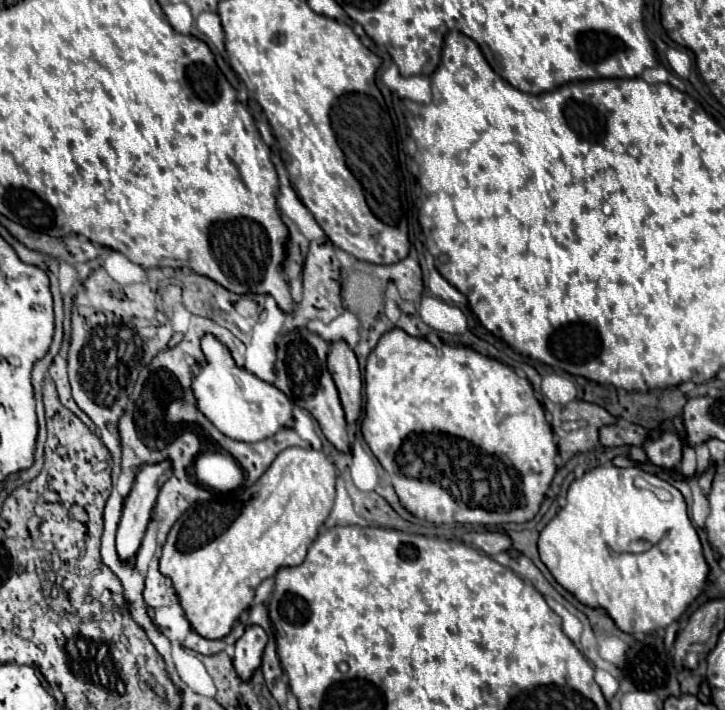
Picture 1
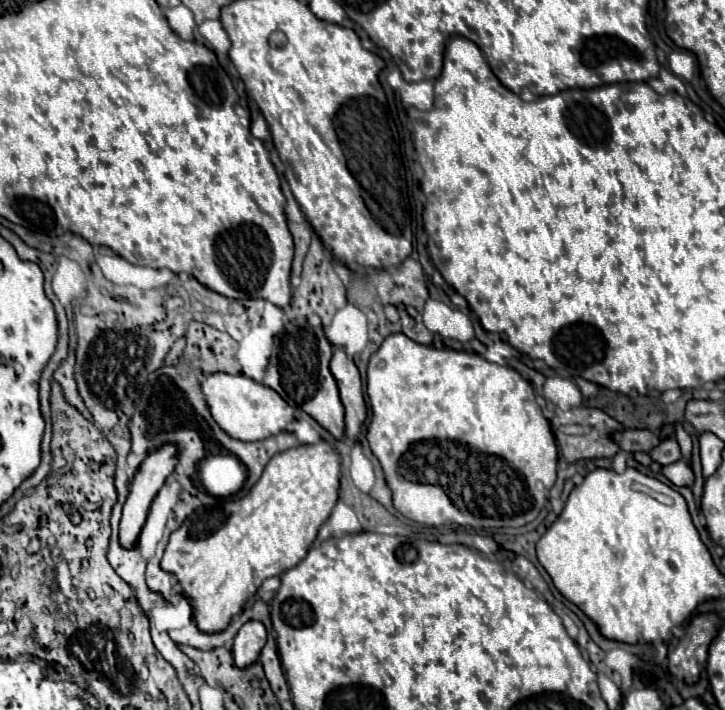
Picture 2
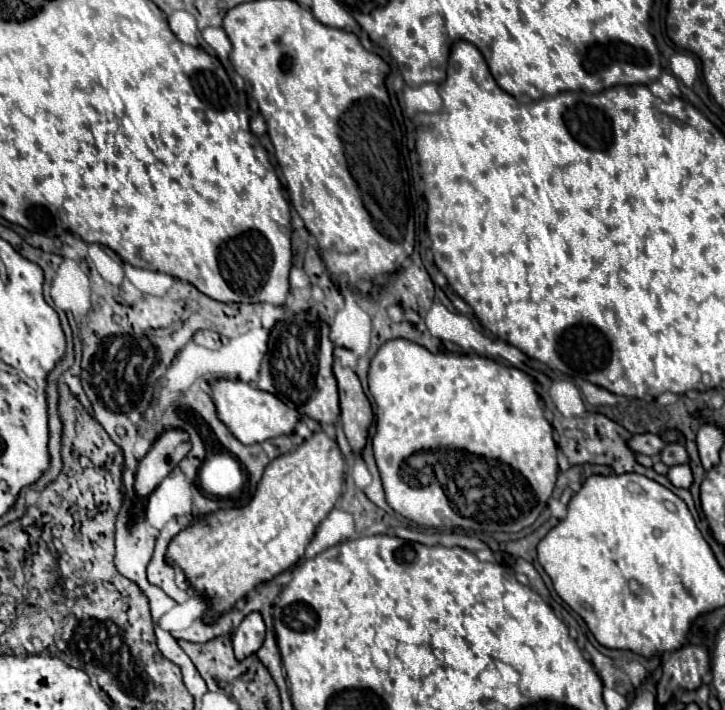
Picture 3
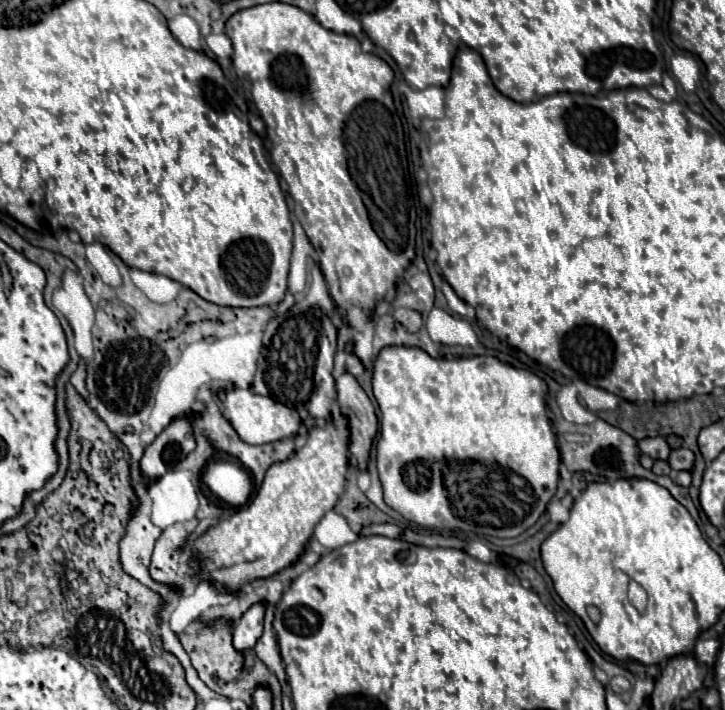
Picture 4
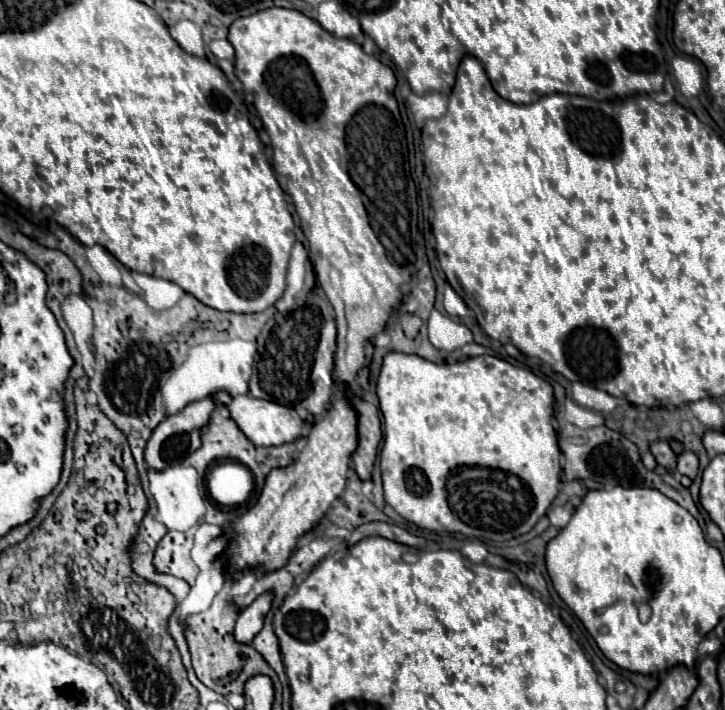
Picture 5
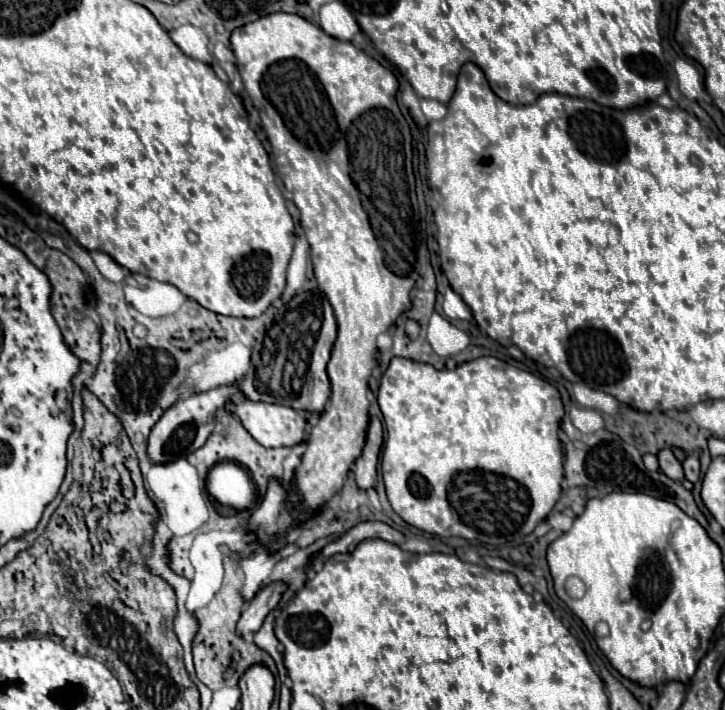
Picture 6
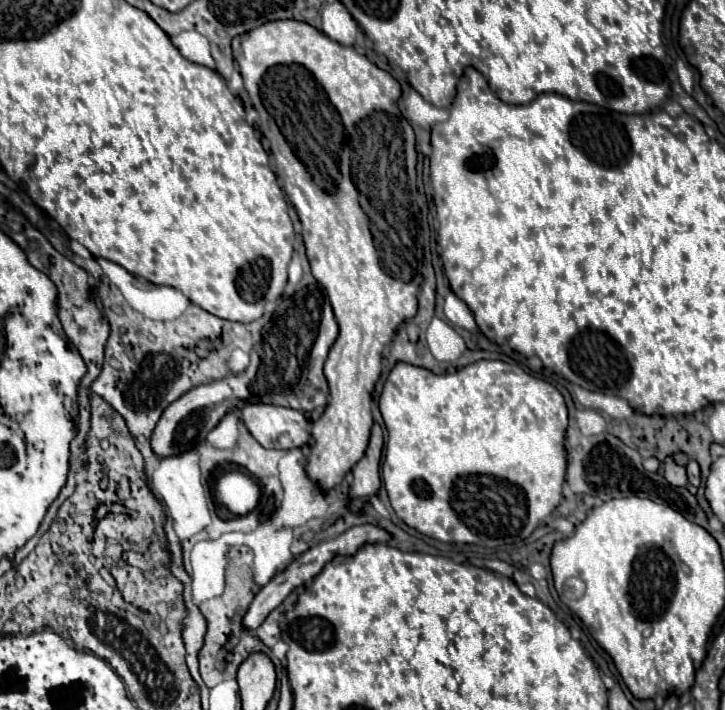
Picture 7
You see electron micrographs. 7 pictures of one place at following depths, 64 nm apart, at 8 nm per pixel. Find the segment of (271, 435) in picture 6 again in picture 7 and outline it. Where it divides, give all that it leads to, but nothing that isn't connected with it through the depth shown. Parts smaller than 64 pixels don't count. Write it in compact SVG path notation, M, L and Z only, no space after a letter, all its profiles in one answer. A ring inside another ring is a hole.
M248 404L242 408L248 432L264 448L302 448L310 442L310 420L292 408Z

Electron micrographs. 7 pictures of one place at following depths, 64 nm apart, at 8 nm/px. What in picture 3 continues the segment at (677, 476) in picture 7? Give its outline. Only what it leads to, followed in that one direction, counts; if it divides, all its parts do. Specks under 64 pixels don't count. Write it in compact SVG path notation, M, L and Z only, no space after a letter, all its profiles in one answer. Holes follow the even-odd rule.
M636 434L632 436L630 444L628 444L634 452L638 454L646 454L646 456L658 456L664 448L664 442L660 436L656 434Z

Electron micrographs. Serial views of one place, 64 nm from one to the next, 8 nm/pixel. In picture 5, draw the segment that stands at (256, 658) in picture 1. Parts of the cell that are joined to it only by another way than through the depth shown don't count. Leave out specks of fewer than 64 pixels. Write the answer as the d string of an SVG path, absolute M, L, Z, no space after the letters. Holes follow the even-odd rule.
M268 590L262 596L258 596L250 606L246 606L236 622L234 628L234 636L240 642L252 642L252 638L260 632L262 624L264 624L264 616L266 612L272 608L272 600L274 600L274 592Z

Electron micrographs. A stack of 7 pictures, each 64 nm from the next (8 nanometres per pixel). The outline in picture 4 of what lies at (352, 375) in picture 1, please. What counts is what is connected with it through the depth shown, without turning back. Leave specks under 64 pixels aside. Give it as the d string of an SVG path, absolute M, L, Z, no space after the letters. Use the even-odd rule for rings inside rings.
M350 372L340 374L336 378L336 386L338 386L340 408L348 416L352 428L350 454L358 460L358 468L366 470L370 462L370 450L378 432L378 418L374 404L370 402L370 398L364 394L364 390Z

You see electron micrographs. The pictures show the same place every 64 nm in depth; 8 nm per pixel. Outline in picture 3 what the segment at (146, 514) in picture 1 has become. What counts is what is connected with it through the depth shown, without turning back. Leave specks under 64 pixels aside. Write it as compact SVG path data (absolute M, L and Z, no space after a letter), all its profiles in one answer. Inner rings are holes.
M180 428L166 430L138 464L136 472L138 496L146 500L146 496L156 488L156 484L160 484L160 480L176 468L176 464L190 452L190 448L192 444L184 430Z

